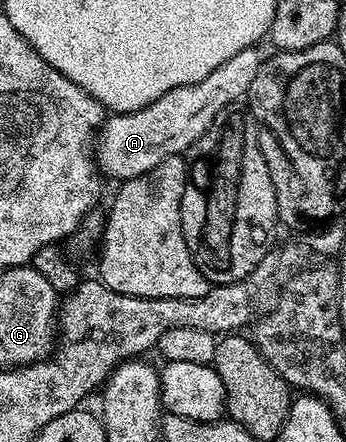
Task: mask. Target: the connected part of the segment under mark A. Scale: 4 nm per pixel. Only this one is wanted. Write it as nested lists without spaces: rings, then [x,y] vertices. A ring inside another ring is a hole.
[[[256,47],[239,50],[235,58],[227,58],[227,62],[223,62],[219,70],[211,70],[207,78],[167,90],[167,94],[155,98],[155,102],[134,112],[110,115],[95,137],[95,163],[98,169],[106,177],[114,176],[117,182],[124,182],[139,174],[147,174],[147,170],[159,166],[163,158],[188,153],[189,147],[209,129],[211,122],[215,122],[215,114],[236,105],[240,101],[237,99],[248,93],[263,63],[263,56],[257,51]]]

